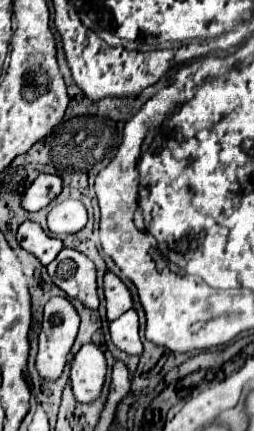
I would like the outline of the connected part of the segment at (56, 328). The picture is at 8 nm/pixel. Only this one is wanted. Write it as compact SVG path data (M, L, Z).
M54 296L48 300L36 356L36 370L44 380L56 382L62 376L78 334L78 326L80 316L68 298Z

